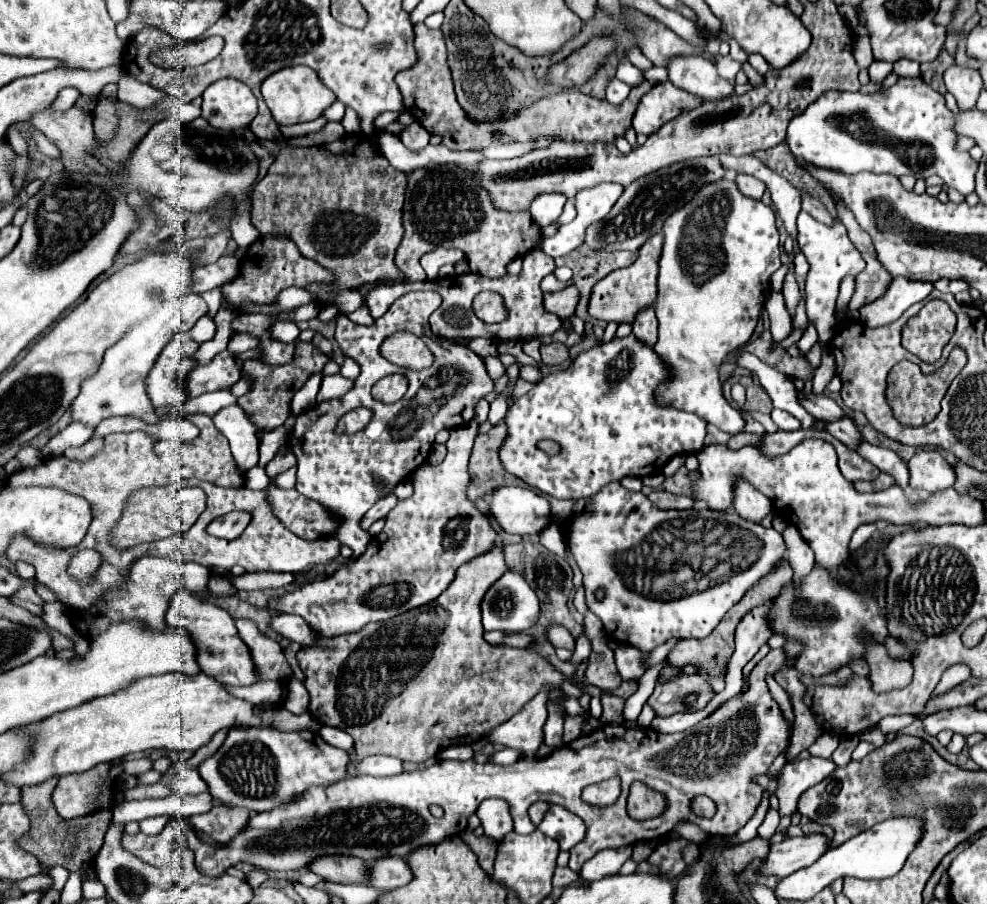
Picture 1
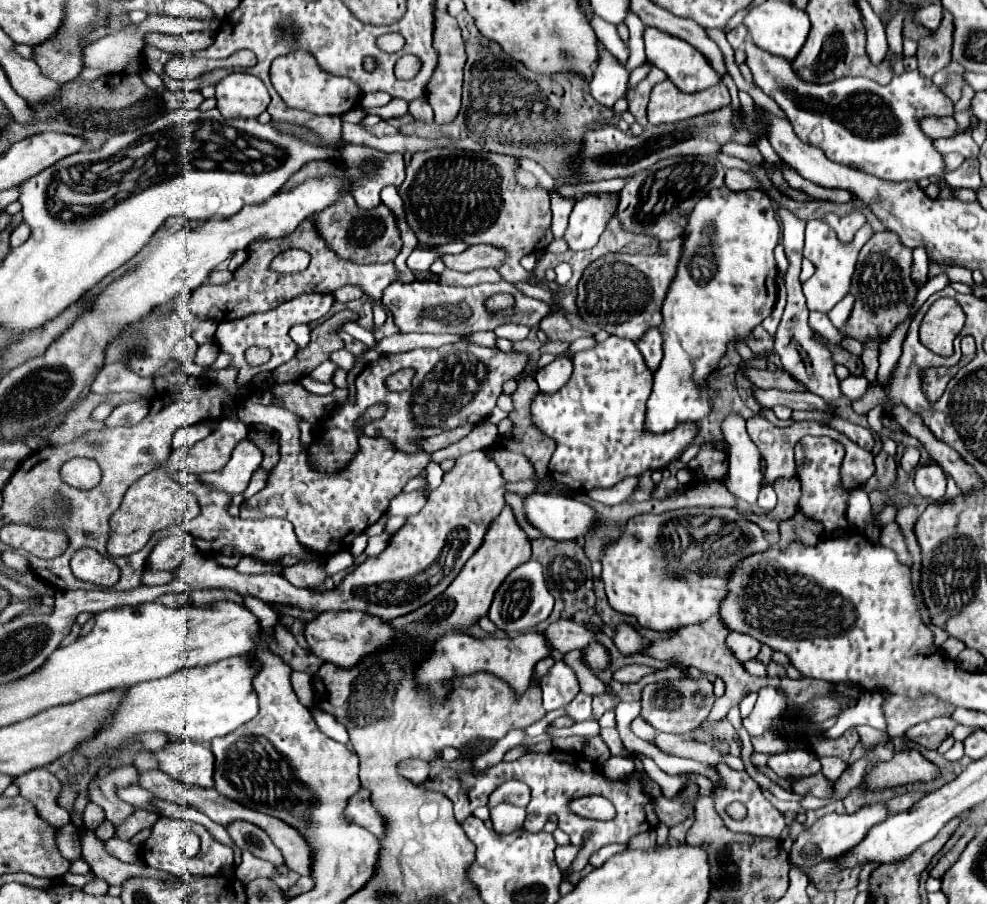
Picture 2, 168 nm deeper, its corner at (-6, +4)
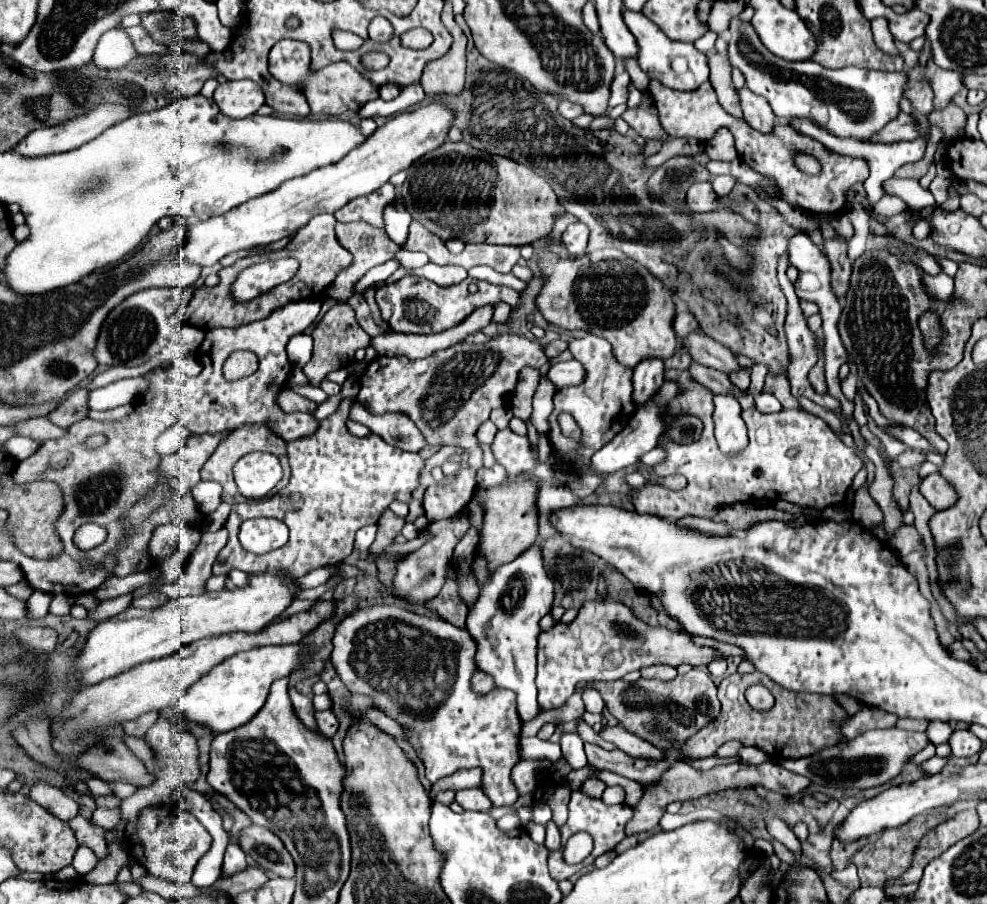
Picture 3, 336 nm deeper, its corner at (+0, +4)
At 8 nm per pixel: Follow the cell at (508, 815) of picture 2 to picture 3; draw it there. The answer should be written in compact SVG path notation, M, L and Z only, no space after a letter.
M376 605L360 607L342 619L332 643L332 665L336 667L342 683L350 693L372 699L376 709L392 717L404 729L404 737L424 763L426 779L430 783L436 783L438 779L444 779L460 769L478 767L482 769L480 789L490 797L494 807L508 807L516 803L520 795L510 779L512 767L520 761L518 743L522 721L516 711L516 695L508 689L498 689L486 697L480 697L470 689L470 679L476 669L476 643L470 639L468 631L458 629L446 619L420 615L394 605Z

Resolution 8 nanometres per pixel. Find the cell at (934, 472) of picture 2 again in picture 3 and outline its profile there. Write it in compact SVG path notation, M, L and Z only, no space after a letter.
M938 471L928 475L920 483L920 491L930 501L930 505L934 505L938 511L954 505L956 499L958 499L958 493L954 491L954 487Z

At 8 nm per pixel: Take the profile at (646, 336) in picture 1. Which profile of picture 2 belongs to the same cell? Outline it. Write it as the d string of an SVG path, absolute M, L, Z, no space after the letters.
M652 327L648 329L642 339L638 341L638 349L640 353L644 355L644 361L646 365L656 371L656 367L660 365L662 361L662 335L660 335L660 329L658 327Z

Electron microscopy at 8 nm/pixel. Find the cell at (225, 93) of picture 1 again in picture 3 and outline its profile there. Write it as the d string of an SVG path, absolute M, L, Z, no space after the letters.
M226 81L214 91L214 101L220 111L232 119L244 119L254 115L266 101L262 95L262 87L254 81Z

